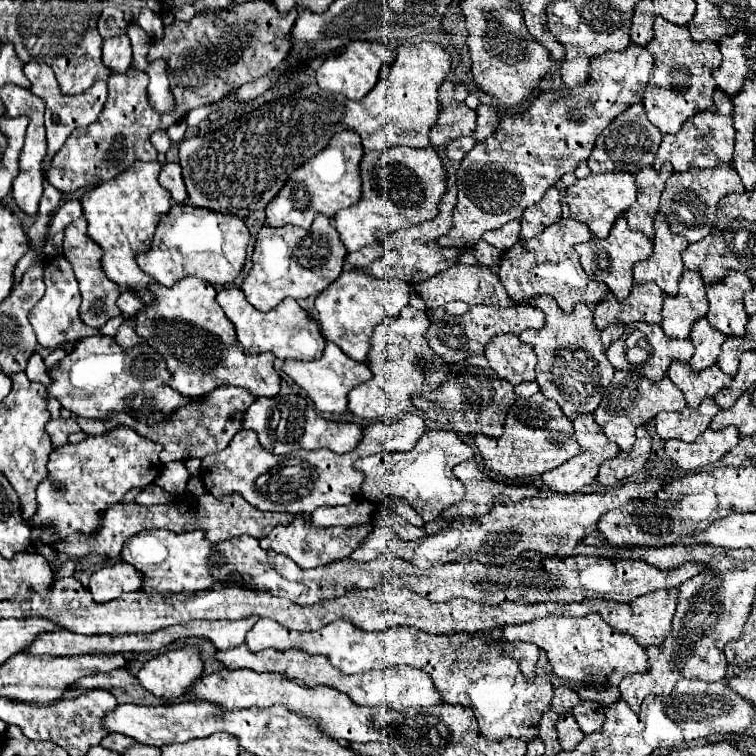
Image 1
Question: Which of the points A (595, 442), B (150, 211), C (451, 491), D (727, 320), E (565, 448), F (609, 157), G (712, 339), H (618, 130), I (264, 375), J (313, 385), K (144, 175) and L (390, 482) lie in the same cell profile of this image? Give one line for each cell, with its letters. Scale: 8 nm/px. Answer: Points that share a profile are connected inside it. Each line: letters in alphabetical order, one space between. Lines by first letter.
A
B K
C L
D
E
F H
G
I
J

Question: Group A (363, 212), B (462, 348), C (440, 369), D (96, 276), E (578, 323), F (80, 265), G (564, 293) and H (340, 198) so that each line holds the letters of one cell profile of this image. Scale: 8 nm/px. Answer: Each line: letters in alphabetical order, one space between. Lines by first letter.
A
B
C
D F
E
G
H

